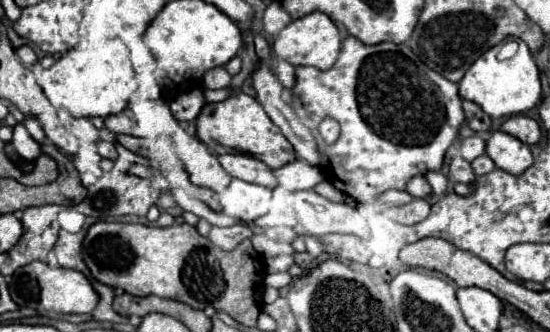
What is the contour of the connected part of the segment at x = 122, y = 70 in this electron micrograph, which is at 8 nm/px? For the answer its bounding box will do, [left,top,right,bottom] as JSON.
[39,38,133,116]

